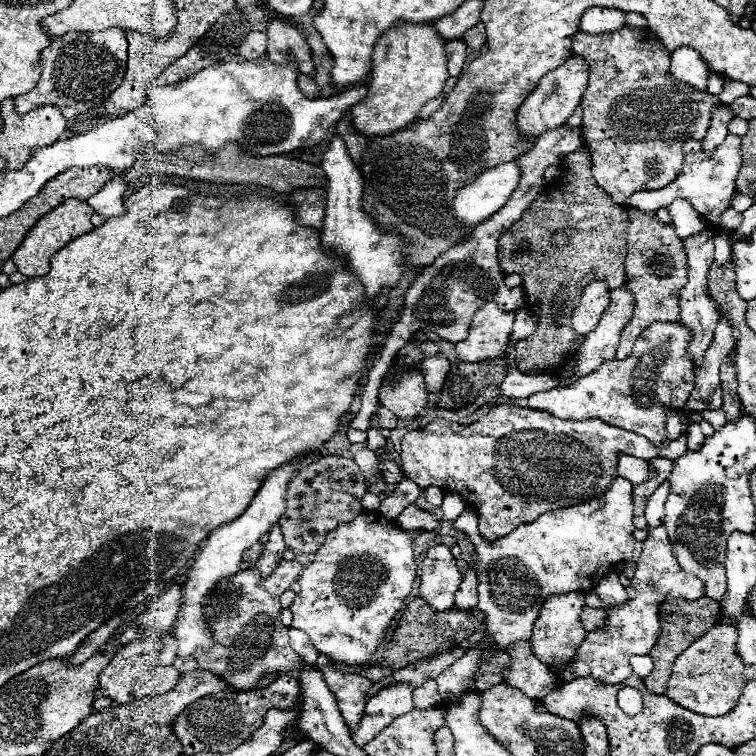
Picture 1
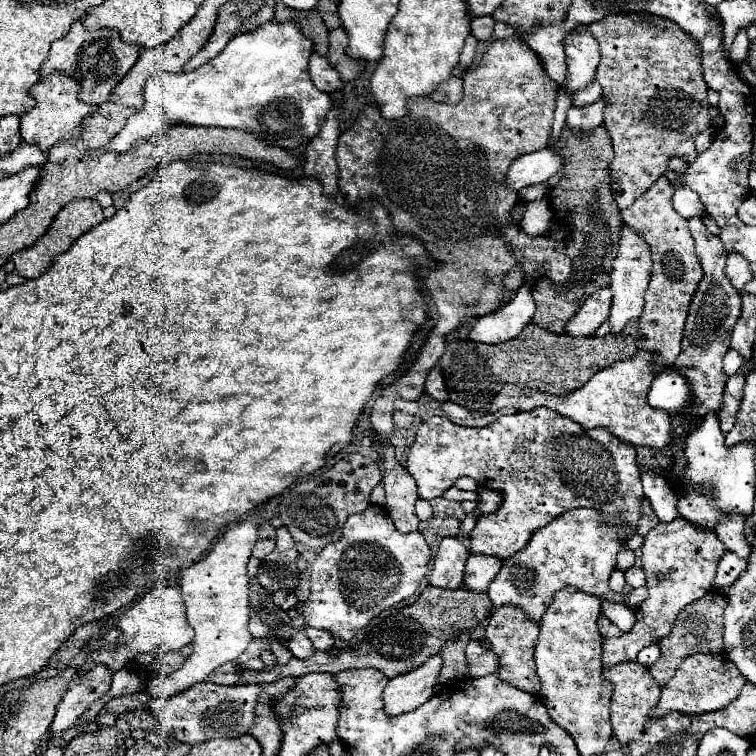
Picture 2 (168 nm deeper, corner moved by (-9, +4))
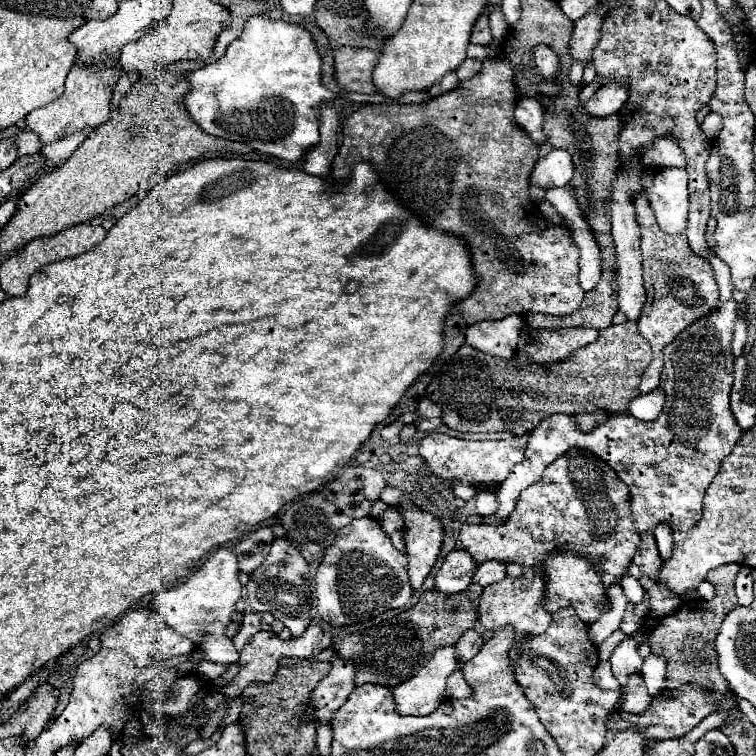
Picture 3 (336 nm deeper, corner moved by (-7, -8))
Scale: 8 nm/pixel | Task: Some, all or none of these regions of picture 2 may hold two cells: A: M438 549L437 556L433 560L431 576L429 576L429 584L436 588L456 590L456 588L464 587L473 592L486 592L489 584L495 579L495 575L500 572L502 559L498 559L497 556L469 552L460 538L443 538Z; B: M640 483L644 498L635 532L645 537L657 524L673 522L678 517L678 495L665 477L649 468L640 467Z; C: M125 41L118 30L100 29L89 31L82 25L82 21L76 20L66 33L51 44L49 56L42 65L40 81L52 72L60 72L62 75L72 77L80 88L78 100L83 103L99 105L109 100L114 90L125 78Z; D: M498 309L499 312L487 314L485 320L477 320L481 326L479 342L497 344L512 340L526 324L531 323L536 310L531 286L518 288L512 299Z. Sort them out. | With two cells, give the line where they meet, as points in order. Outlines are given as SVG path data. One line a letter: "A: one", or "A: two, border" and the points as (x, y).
A: two, border (471, 552), (465, 561), (461, 580), (462, 586)
B: two, border (644, 498), (651, 504), (654, 514), (660, 522)
C: one
D: one

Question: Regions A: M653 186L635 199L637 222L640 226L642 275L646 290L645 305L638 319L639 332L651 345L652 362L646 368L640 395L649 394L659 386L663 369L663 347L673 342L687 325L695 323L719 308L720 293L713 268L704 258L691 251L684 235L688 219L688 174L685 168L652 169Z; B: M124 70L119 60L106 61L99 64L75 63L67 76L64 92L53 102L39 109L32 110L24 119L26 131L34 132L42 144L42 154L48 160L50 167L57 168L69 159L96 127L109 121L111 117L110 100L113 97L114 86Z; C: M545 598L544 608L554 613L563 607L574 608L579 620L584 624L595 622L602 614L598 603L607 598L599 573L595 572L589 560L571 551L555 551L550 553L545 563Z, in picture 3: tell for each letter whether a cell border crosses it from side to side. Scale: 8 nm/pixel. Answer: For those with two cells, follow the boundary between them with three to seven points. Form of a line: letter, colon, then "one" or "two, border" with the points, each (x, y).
A: two, border (642, 194), (654, 213), (656, 223), (664, 231), (683, 234)
B: two, border (95, 127), (88, 126), (82, 130), (76, 130), (72, 134), (42, 145)
C: one

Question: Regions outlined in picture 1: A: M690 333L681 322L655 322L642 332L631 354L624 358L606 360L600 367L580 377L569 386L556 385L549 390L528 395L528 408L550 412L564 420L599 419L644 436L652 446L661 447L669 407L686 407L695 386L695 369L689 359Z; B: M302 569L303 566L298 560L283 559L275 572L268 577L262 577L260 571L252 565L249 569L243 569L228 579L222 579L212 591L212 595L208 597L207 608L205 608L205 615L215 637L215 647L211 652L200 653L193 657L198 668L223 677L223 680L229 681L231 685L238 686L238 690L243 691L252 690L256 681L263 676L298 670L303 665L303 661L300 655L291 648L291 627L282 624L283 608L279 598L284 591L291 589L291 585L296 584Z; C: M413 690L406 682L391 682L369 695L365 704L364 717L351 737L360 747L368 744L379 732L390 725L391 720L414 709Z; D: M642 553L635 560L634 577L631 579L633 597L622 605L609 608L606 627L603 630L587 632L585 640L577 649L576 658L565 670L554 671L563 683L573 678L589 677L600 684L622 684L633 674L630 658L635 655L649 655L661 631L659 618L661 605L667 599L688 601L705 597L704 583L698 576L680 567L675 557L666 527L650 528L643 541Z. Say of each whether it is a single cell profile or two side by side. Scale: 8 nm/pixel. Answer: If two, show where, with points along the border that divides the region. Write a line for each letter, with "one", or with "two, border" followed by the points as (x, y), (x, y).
A: one
B: one
C: one
D: one

